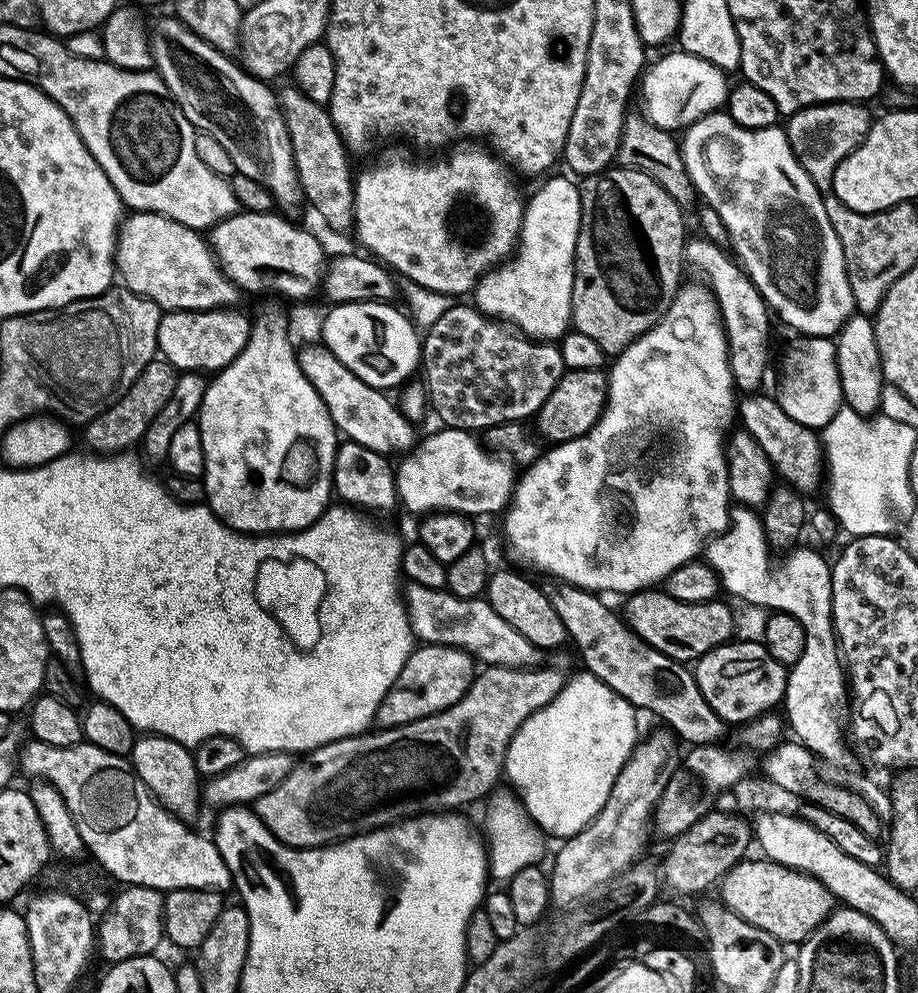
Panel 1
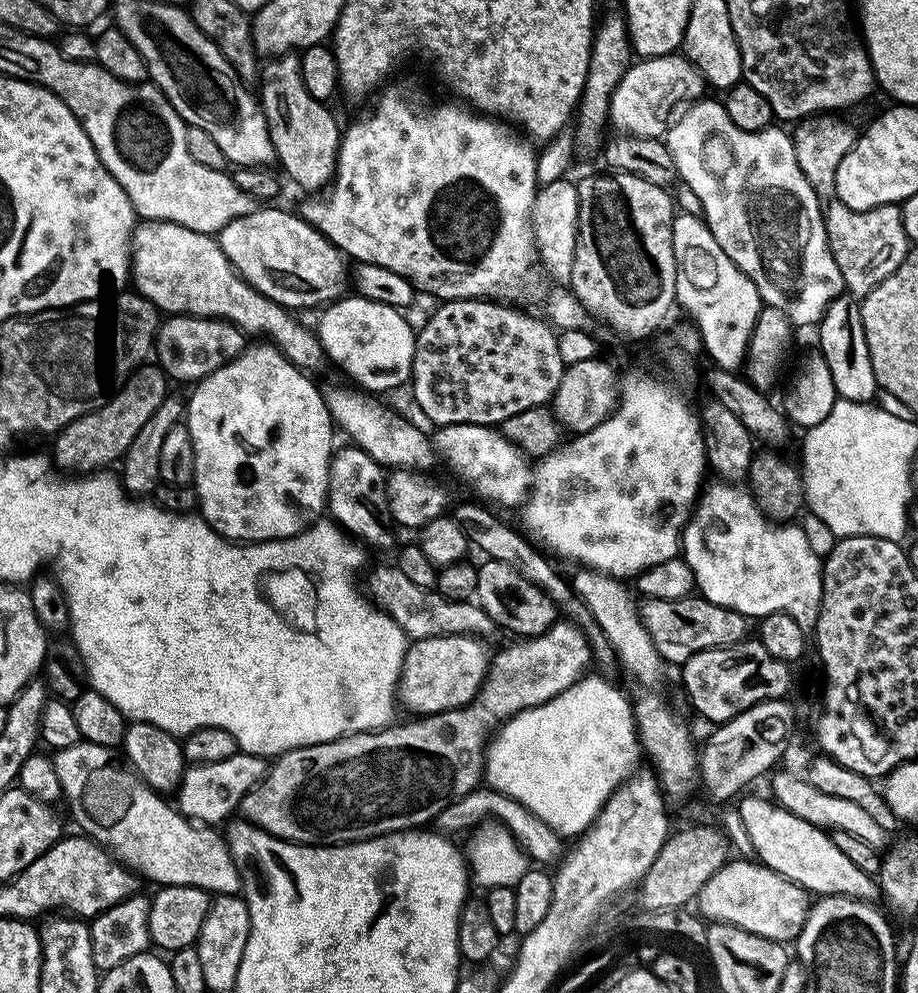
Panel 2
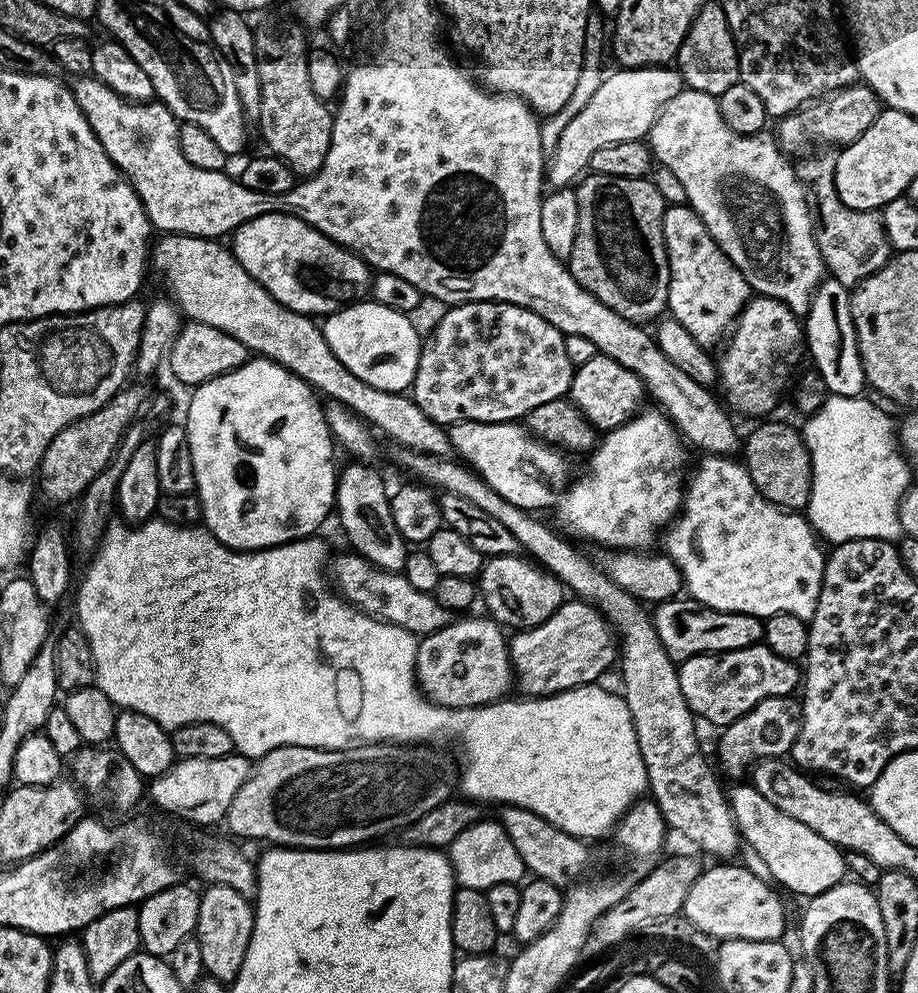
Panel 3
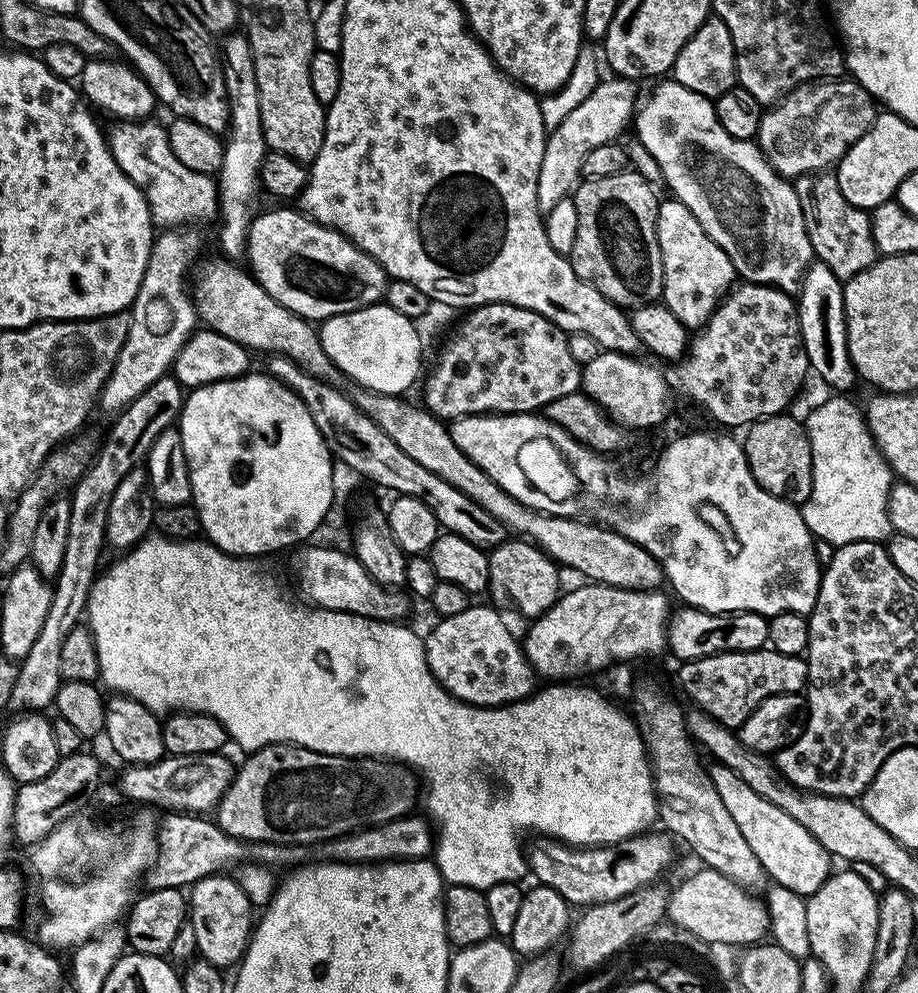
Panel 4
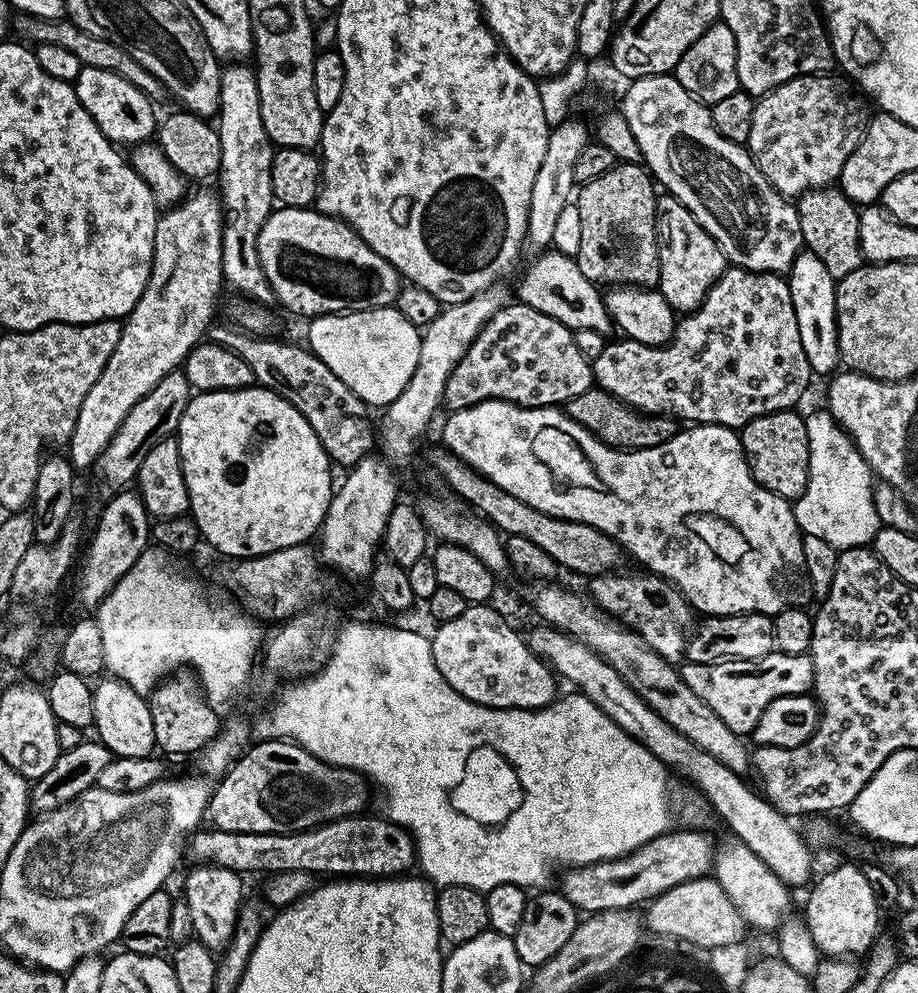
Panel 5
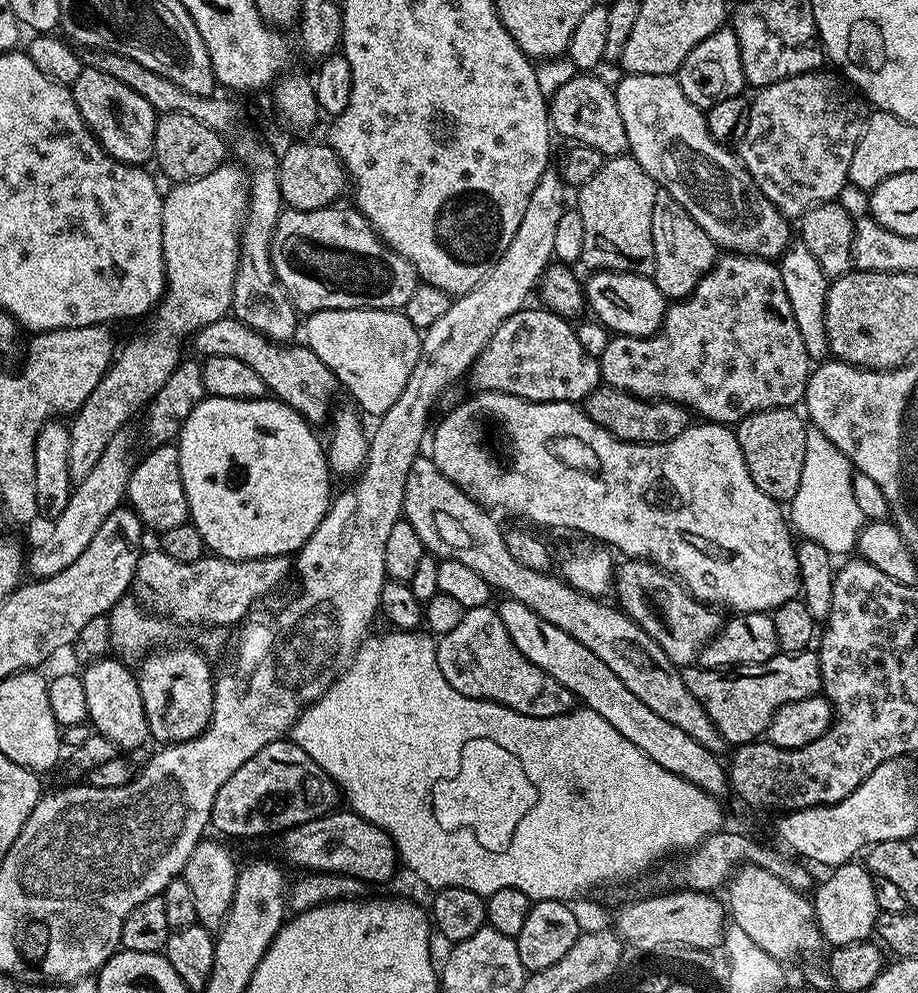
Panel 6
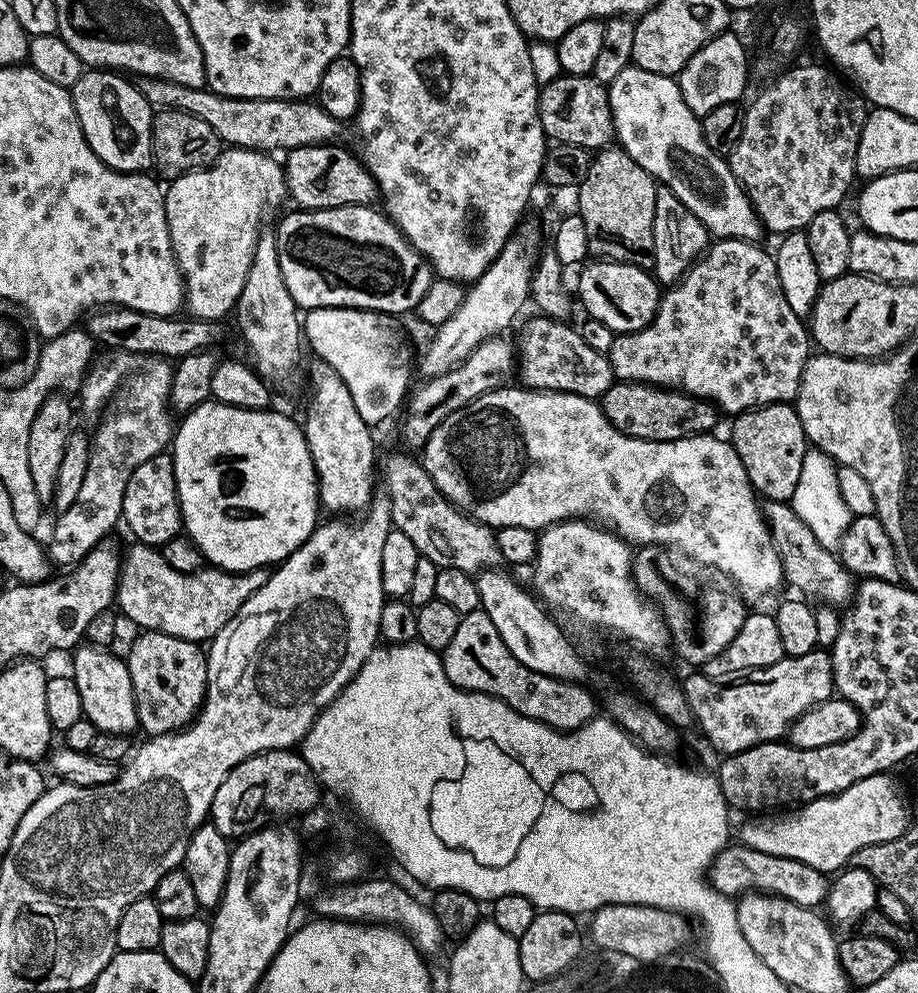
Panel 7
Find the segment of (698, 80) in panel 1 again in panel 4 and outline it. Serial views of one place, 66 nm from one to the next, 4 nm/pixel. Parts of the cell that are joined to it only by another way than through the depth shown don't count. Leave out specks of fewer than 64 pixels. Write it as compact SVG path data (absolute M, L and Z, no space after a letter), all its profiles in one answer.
M623 78L611 79L599 83L593 93L584 102L579 103L556 129L547 133L542 154L542 170L538 170L538 206L541 213L546 214L554 210L558 202L573 195L578 183L577 177L582 170L582 162L586 162L586 154L590 154L594 146L619 141L625 135L624 127L633 123L634 105L637 103L636 92L632 89L635 88L633 81Z

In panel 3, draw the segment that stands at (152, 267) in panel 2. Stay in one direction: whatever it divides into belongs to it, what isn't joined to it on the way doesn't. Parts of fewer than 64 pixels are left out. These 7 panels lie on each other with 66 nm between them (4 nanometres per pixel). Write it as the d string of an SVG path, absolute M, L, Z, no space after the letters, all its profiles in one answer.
M164 234L159 239L157 244L155 241L151 245L150 264L156 267L161 282L168 287L167 295L180 309L181 317L226 330L226 334L230 334L230 338L238 338L249 353L288 368L321 397L342 402L373 429L397 440L400 448L445 458L453 455L447 431L422 414L411 395L378 390L370 386L370 382L362 382L362 378L346 370L334 350L330 350L323 327L312 316L303 316L301 312L290 310L275 300L236 261L231 247L224 245L223 248L219 239L207 240L201 236Z

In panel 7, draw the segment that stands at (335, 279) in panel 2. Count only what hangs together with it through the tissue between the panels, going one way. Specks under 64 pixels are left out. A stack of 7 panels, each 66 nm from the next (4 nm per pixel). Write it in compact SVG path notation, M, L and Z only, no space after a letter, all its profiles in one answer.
M367 204L358 206L338 206L326 210L292 210L289 216L280 220L280 225L274 228L276 234L276 245L278 246L278 266L282 266L282 278L286 278L286 290L290 290L290 298L294 298L296 307L301 310L314 308L361 308L367 312L386 312L389 314L401 314L400 312L411 313L422 302L422 294L430 290L434 279L432 265L424 259L417 248L408 243L408 239L400 233L395 222L389 220L383 211Z

